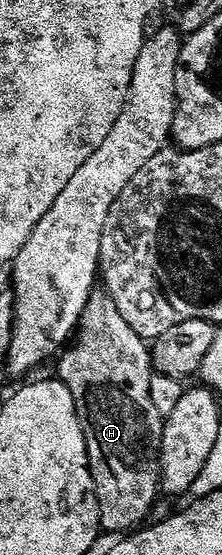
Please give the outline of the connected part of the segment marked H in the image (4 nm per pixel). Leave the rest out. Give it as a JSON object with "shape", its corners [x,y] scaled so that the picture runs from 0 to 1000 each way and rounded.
{"shape":[[[437,519],[414,524],[387,548],[333,614],[266,640],[261,650],[266,686],[288,688],[297,699],[315,699],[333,714],[342,748],[378,773],[396,834],[450,903],[455,957],[572,964],[671,939],[667,924],[680,923],[703,895],[725,895],[730,890],[721,816],[748,753],[694,735],[676,717],[676,685],[694,661],[671,618],[631,609],[622,598],[604,598],[604,591],[568,584],[568,577],[550,577],[550,562],[532,562],[532,548],[514,548],[482,523]]]}

